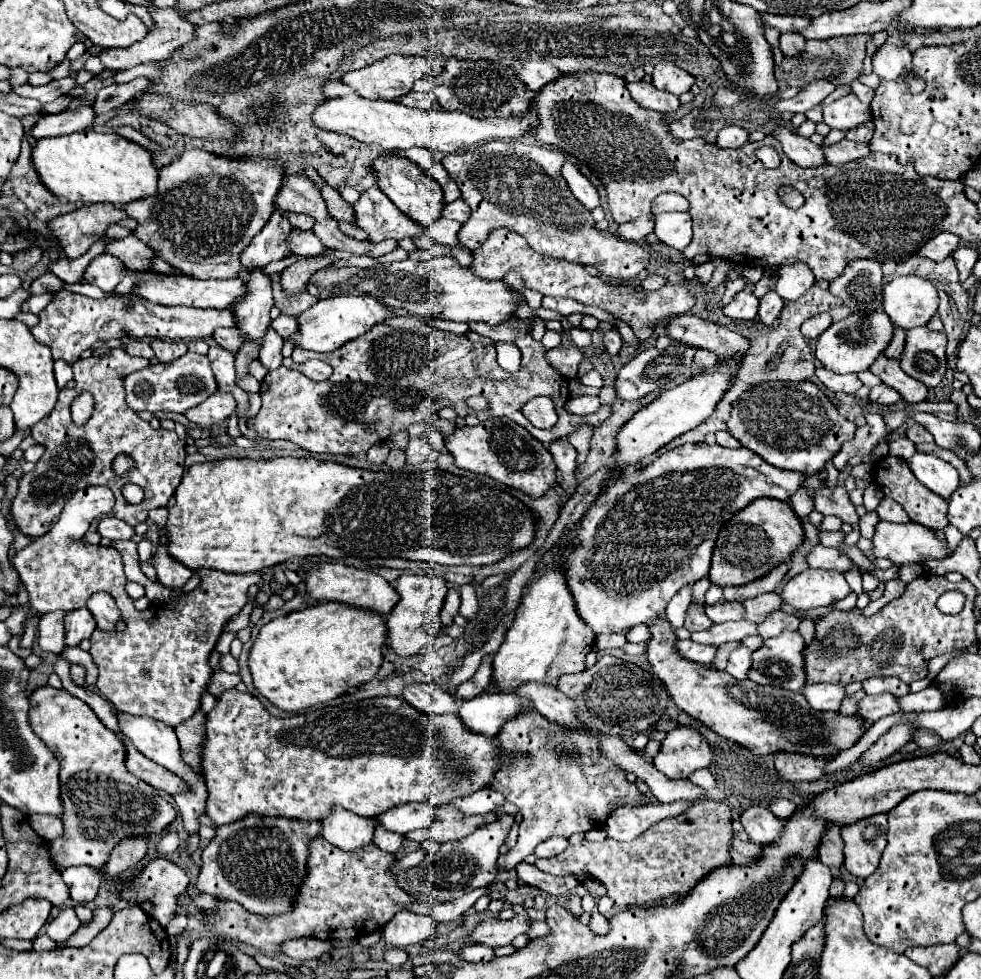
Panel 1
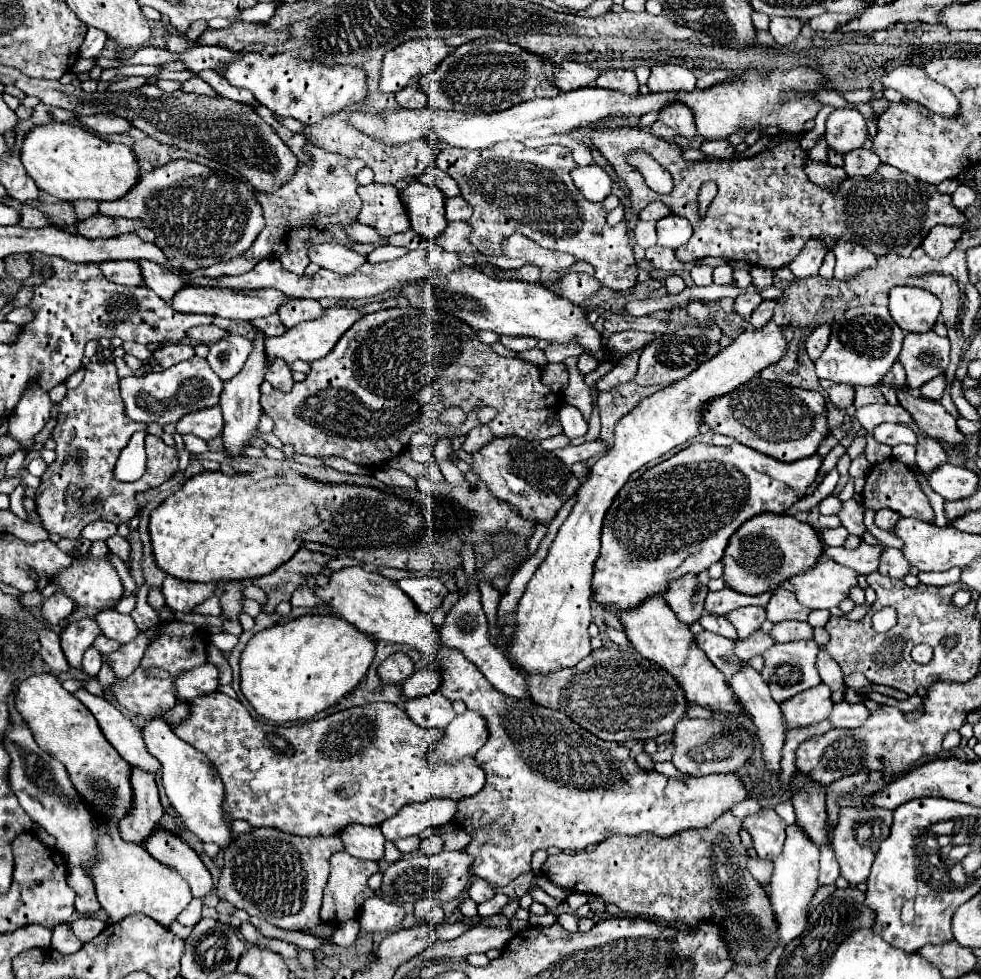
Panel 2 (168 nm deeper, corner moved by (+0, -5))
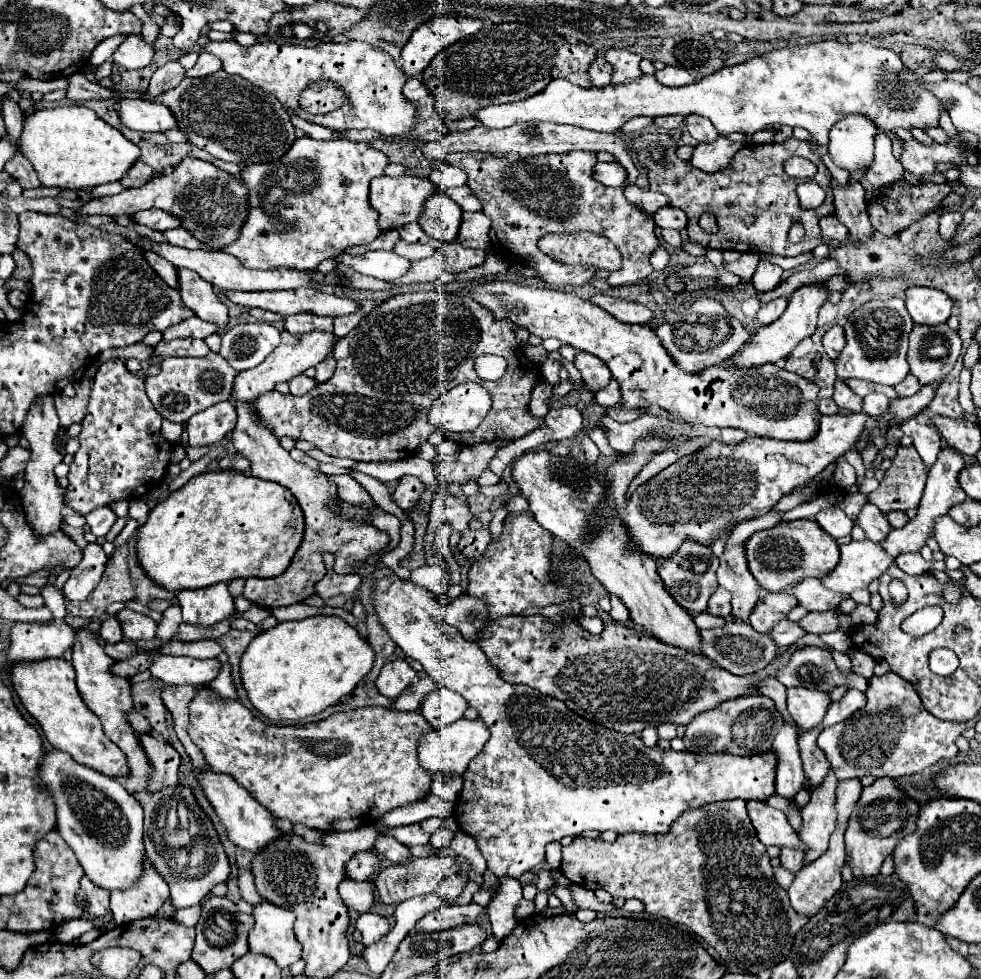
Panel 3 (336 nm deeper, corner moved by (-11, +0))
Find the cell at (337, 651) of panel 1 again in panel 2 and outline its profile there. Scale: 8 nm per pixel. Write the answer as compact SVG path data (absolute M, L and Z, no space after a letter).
M305 615L251 637L241 653L241 693L269 721L305 721L353 691L365 677L373 657L373 639L345 619L335 615Z

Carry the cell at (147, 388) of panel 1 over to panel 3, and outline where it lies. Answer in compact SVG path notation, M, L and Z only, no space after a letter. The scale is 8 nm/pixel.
M208 352L204 358L166 358L162 362L162 368L156 376L148 376L144 380L146 394L156 406L156 412L170 422L184 424L188 422L196 412L202 412L222 400L228 400L232 396L236 370L228 366L228 362L216 354Z

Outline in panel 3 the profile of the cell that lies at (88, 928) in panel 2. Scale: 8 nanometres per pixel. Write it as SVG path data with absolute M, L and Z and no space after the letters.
M78 918L78 920L68 920L68 922L60 924L60 926L54 930L54 934L56 934L58 942L72 942L72 940L76 940L80 934L84 934L84 932L88 932L88 930L92 930L92 928L96 928L96 924L94 924L90 918Z

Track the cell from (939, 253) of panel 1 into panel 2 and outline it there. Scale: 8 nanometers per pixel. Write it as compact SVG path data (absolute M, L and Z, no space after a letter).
M939 225L939 227L933 227L933 231L929 231L929 235L923 239L921 245L929 257L941 259L955 249L955 243L961 237L961 233L963 233L961 227Z

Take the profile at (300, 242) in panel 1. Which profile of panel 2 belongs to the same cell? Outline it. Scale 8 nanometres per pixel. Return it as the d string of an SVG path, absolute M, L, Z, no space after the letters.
M325 243L321 247L313 247L311 261L317 263L319 267L325 267L325 269L335 271L339 275L351 275L363 263L367 263L367 255L355 253L355 251L341 247L337 243Z

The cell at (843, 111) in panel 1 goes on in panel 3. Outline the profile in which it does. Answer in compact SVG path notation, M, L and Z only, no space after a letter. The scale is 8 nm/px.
M850 114L830 130L828 152L846 170L866 170L874 156L876 124L862 114Z

